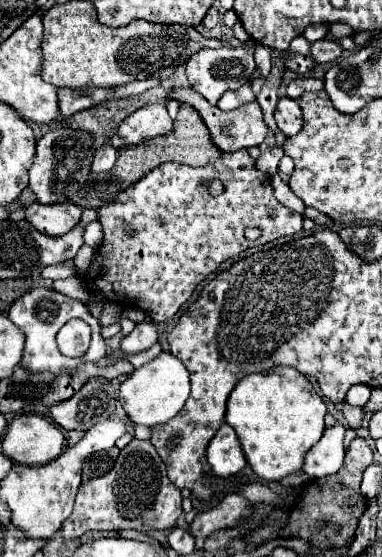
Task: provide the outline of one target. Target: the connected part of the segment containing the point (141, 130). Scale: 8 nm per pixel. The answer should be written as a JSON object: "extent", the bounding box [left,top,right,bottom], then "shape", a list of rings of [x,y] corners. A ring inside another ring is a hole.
{"extent":[117,103,173,145],"shape":[[[153,103],[139,107],[133,115],[129,115],[117,129],[117,135],[125,145],[139,145],[147,139],[167,135],[173,129],[173,121],[167,115],[165,105]]]}

